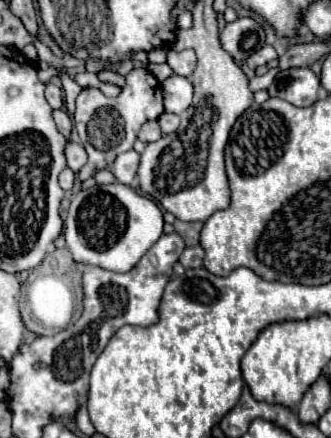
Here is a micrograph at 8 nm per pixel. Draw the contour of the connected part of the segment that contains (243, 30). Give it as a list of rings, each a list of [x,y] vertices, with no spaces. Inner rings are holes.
[[[250,17],[236,19],[228,23],[220,33],[220,45],[238,65],[244,65],[246,59],[264,47],[264,29]]]

